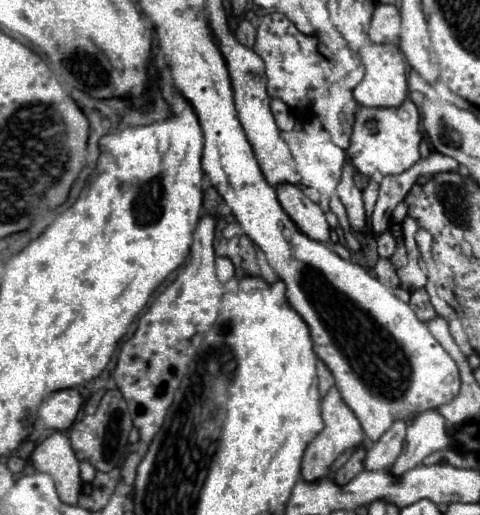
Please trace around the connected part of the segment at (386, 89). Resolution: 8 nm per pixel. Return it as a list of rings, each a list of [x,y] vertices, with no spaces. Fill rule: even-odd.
[[[368,44],[360,50],[360,60],[366,68],[364,80],[354,88],[354,98],[370,108],[396,108],[408,96],[406,60],[396,44]]]

